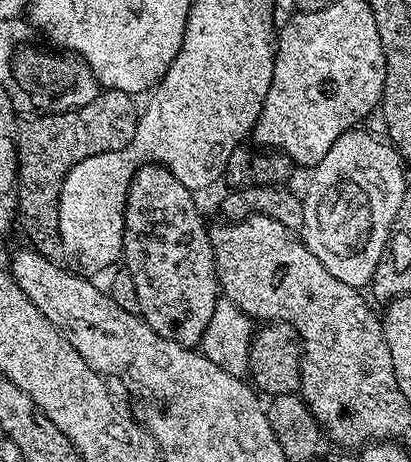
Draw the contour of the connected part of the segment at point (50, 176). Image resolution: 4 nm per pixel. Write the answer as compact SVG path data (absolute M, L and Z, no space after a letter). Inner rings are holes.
M101 90L90 105L53 115L34 115L19 124L16 133L16 192L20 206L18 219L24 222L31 250L55 260L61 254L58 229L58 201L62 181L78 161L98 153L124 151L132 143L138 125L137 100L124 91Z

